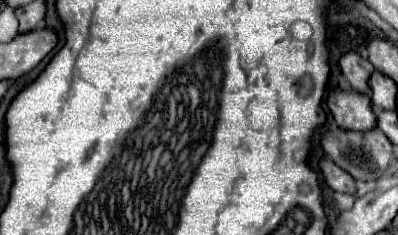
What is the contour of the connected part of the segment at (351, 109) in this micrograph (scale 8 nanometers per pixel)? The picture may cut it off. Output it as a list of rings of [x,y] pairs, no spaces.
[[[335,90],[327,98],[327,106],[337,126],[343,130],[367,132],[377,128],[373,104],[365,94],[347,94],[343,90]]]

